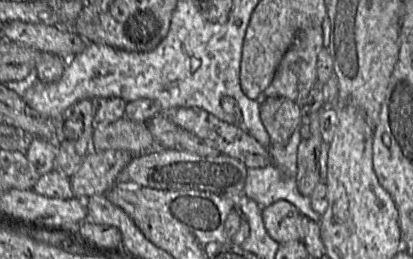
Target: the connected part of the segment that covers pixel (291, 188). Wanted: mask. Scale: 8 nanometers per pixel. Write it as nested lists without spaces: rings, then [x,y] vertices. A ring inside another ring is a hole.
[[[273,162],[263,168],[249,168],[243,195],[256,201],[262,208],[278,200],[286,200],[292,203],[299,210],[301,215],[320,223],[321,215],[311,208],[310,198],[299,191],[296,179],[284,176]]]

